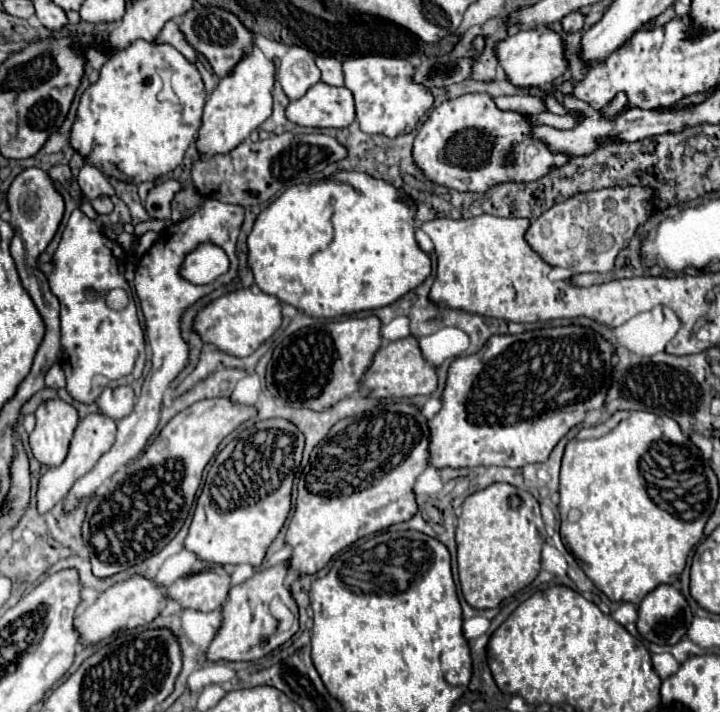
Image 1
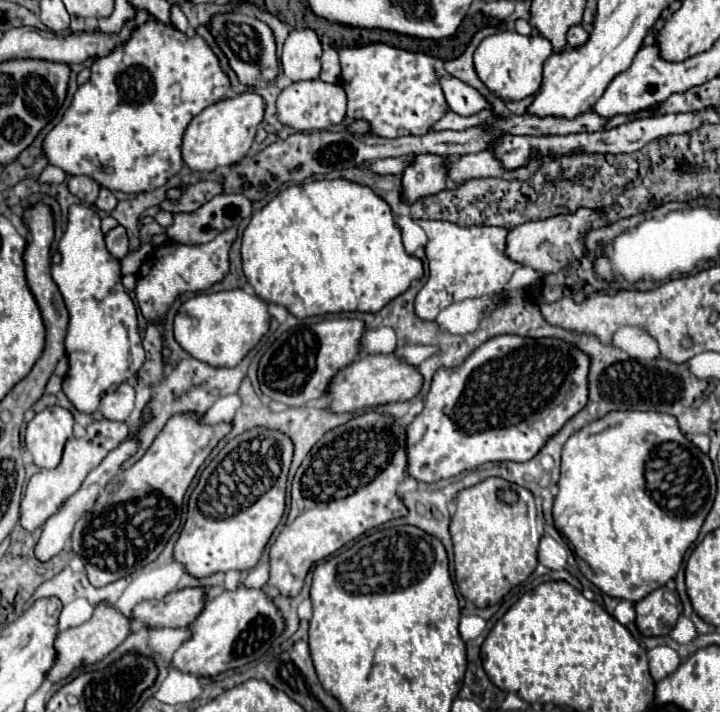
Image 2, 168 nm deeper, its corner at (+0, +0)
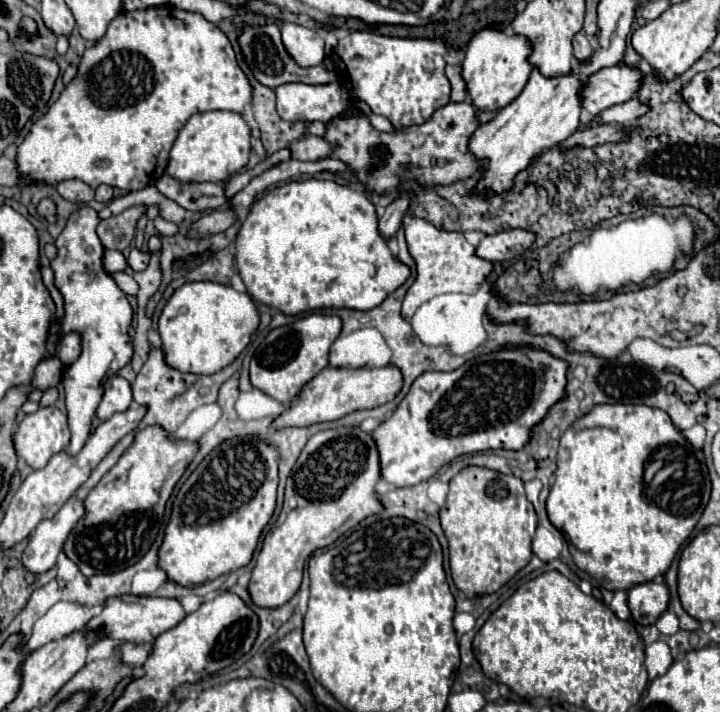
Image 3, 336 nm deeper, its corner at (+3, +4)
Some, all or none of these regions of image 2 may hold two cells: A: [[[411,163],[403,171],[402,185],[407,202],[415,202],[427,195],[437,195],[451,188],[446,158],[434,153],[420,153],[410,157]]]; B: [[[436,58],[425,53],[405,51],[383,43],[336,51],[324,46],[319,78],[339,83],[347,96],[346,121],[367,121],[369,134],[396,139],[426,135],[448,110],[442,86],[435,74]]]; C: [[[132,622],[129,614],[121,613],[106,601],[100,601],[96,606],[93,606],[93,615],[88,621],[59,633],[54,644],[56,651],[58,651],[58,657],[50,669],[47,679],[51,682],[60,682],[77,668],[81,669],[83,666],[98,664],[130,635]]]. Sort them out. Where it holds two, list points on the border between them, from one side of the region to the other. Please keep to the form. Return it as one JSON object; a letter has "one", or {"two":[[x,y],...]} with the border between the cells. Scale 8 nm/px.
{"A":"one","B":{"two":[[337,51],[340,63],[339,82]]},"C":"one"}

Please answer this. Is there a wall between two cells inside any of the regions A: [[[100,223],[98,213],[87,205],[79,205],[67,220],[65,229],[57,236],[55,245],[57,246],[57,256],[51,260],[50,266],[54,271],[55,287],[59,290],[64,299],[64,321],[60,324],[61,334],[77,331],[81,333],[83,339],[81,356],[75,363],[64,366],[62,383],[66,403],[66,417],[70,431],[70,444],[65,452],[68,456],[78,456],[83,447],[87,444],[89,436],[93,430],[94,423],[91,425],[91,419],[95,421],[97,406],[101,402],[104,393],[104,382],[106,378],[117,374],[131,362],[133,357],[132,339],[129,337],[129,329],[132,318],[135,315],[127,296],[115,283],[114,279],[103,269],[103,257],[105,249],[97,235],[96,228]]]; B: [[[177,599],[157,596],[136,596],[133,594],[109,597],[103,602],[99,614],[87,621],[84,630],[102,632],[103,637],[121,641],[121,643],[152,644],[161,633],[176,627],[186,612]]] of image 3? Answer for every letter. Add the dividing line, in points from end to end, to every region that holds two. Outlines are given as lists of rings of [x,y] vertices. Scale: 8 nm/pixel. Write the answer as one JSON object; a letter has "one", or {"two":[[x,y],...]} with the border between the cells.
{"A":"one","B":"one"}

